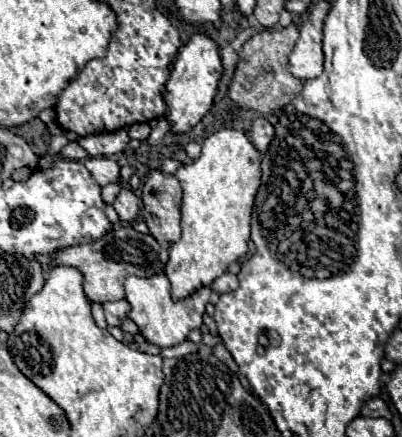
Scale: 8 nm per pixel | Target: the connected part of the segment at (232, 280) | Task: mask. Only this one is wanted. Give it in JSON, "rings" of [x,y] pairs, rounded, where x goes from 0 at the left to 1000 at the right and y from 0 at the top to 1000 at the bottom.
{"rings":[[[557,625],[552,634],[542,634],[532,643],[532,652],[525,652],[527,661],[537,661],[542,670],[572,670],[572,666],[587,666],[592,661],[592,634],[582,625]]]}

